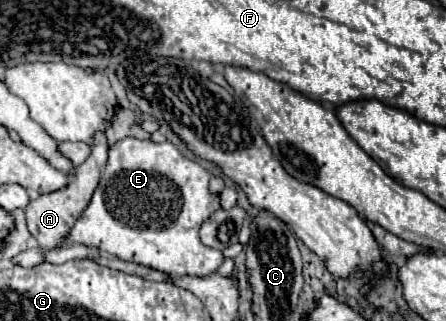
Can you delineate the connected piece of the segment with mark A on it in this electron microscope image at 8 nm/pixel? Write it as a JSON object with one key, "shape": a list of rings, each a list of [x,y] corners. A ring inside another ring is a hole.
{"shape":[[[99,132],[99,134],[93,134],[89,158],[83,164],[75,166],[73,174],[69,176],[69,184],[63,190],[43,194],[43,196],[29,202],[29,206],[25,208],[27,226],[43,250],[53,250],[63,242],[65,234],[71,230],[75,220],[81,216],[81,212],[89,204],[91,194],[93,194],[93,190],[101,178],[101,170],[103,170],[105,162],[107,162],[107,138],[105,138],[105,132]]]}

